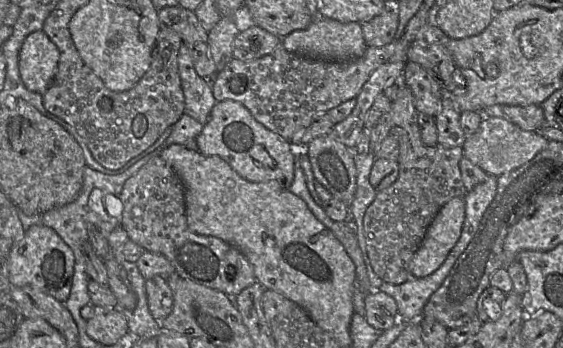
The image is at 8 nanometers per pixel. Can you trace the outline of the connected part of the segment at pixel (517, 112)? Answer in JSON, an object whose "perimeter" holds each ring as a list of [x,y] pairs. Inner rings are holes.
{"perimeter":[[[495,104],[480,112],[484,117],[500,117],[526,131],[539,131],[544,124],[544,112],[539,105],[514,106]]]}

